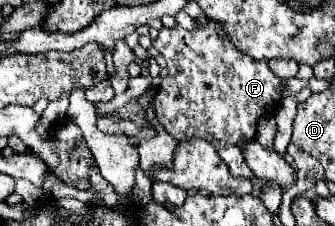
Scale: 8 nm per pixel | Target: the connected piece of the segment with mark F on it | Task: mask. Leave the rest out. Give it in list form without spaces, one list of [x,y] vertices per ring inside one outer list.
[[[198,19],[198,21],[202,23],[202,27],[196,31],[186,31],[180,25],[172,29],[164,27],[160,29],[158,39],[152,41],[154,49],[166,59],[166,65],[168,65],[168,75],[162,79],[160,89],[152,101],[156,119],[174,139],[188,141],[188,139],[198,137],[198,139],[208,141],[210,145],[216,147],[220,159],[228,165],[232,175],[244,175],[253,180],[254,173],[244,163],[242,137],[255,137],[258,117],[268,115],[278,105],[278,101],[282,99],[280,93],[284,89],[282,79],[276,77],[268,69],[266,61],[254,61],[248,55],[236,51],[236,47],[228,43],[228,35],[224,35],[224,27],[220,27],[220,23],[214,23],[212,19]]]

